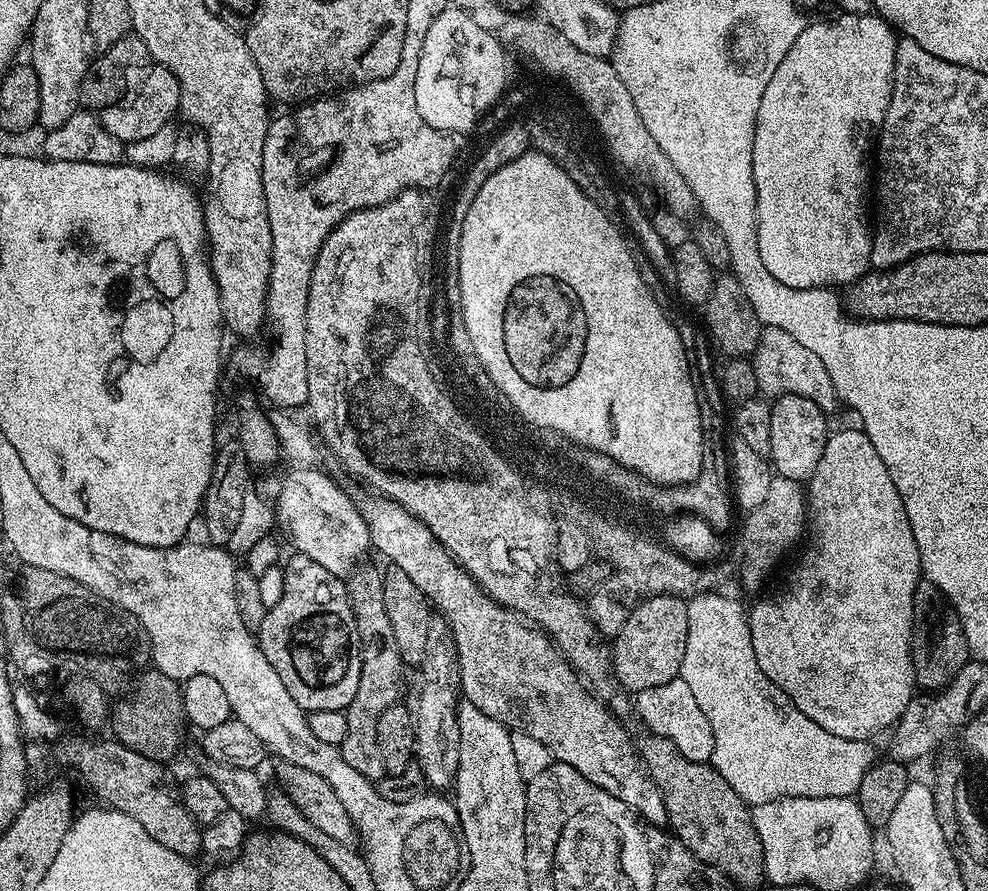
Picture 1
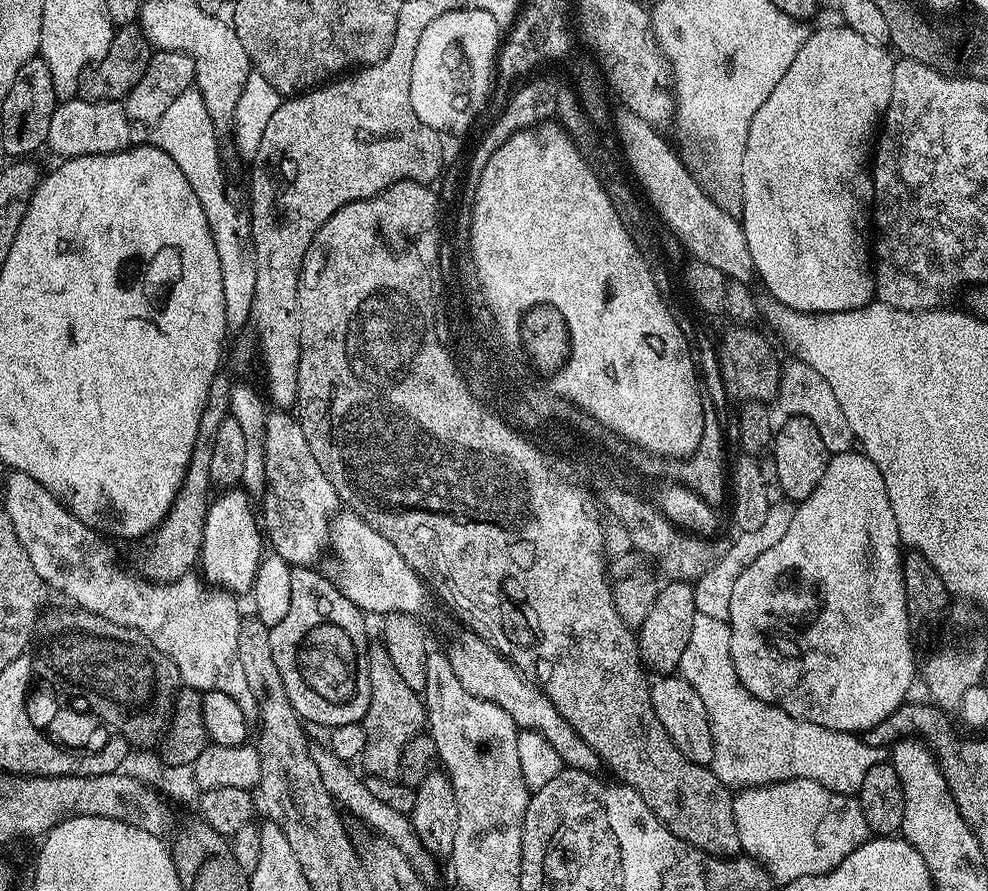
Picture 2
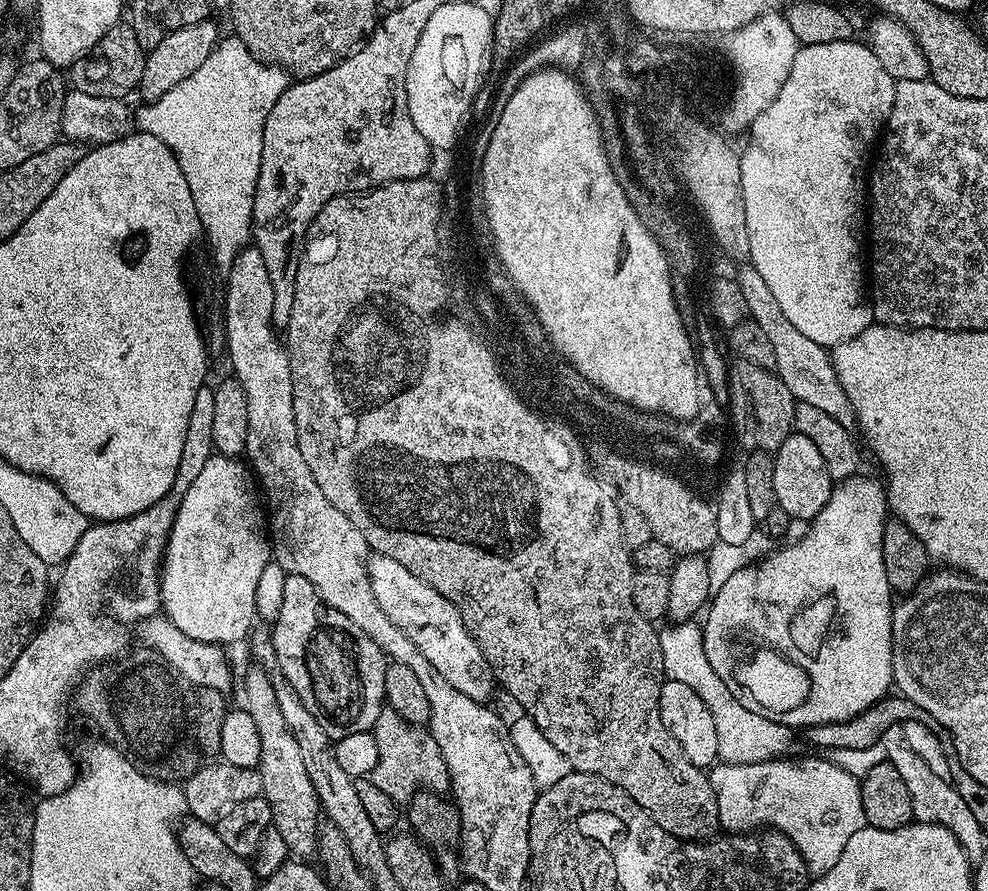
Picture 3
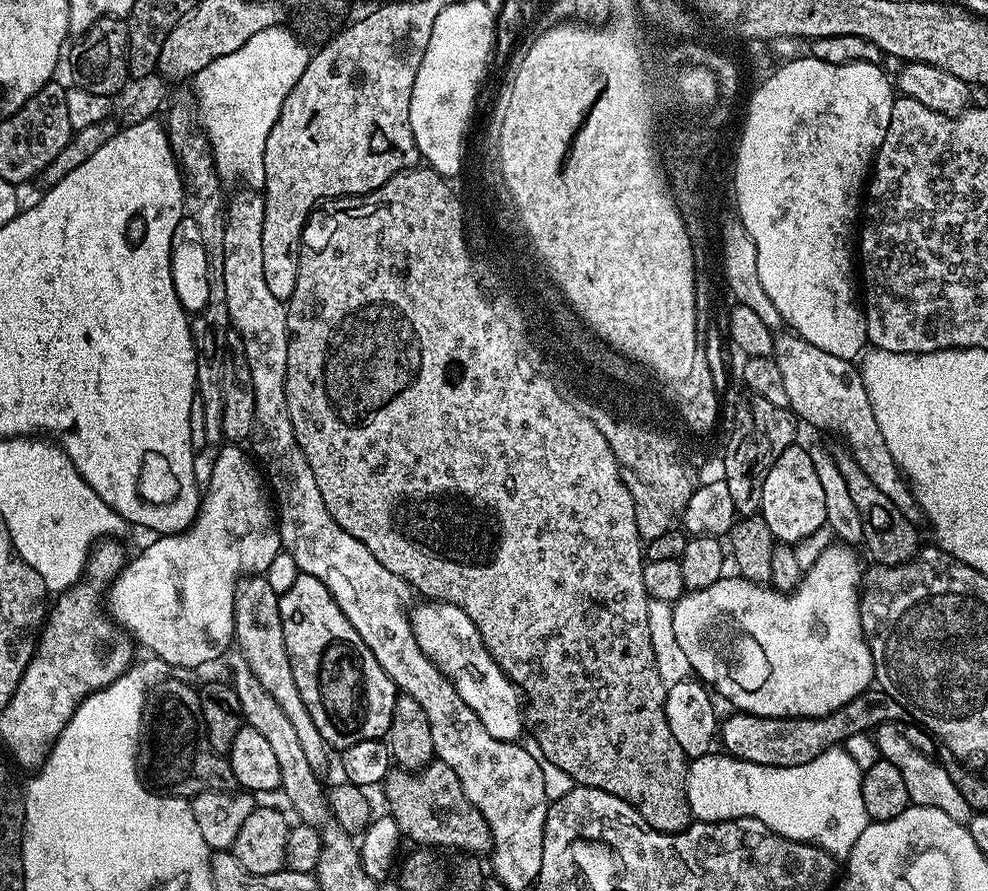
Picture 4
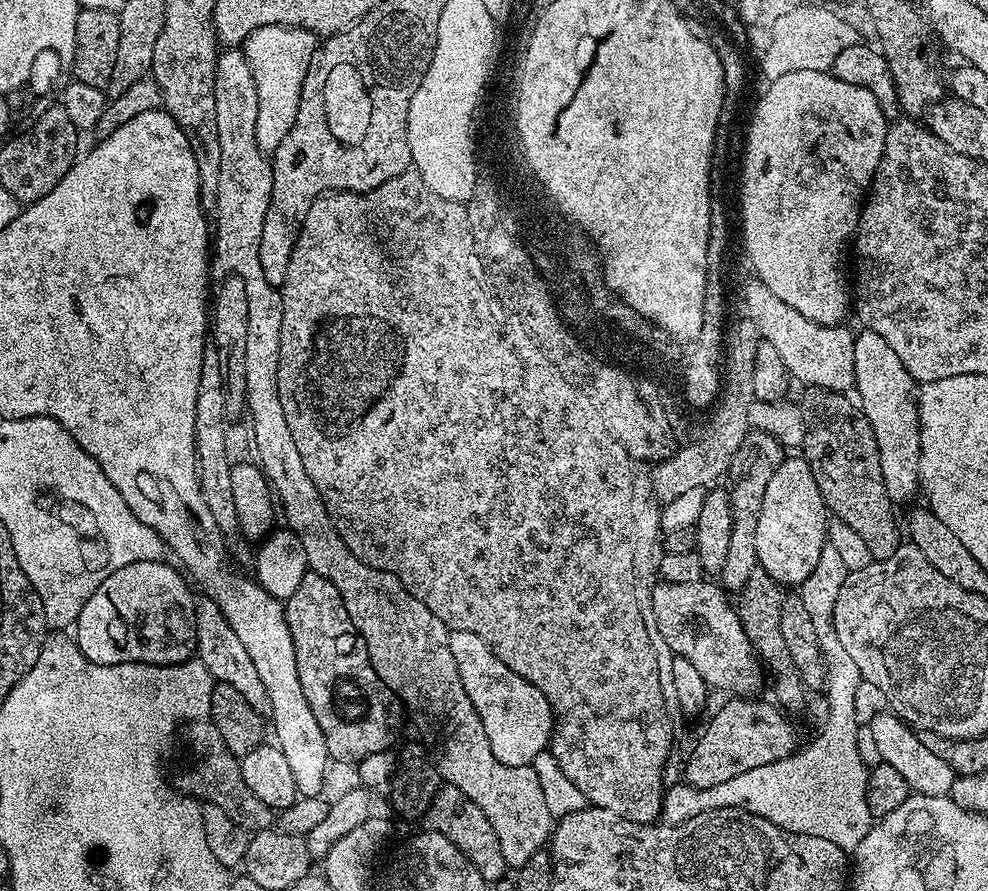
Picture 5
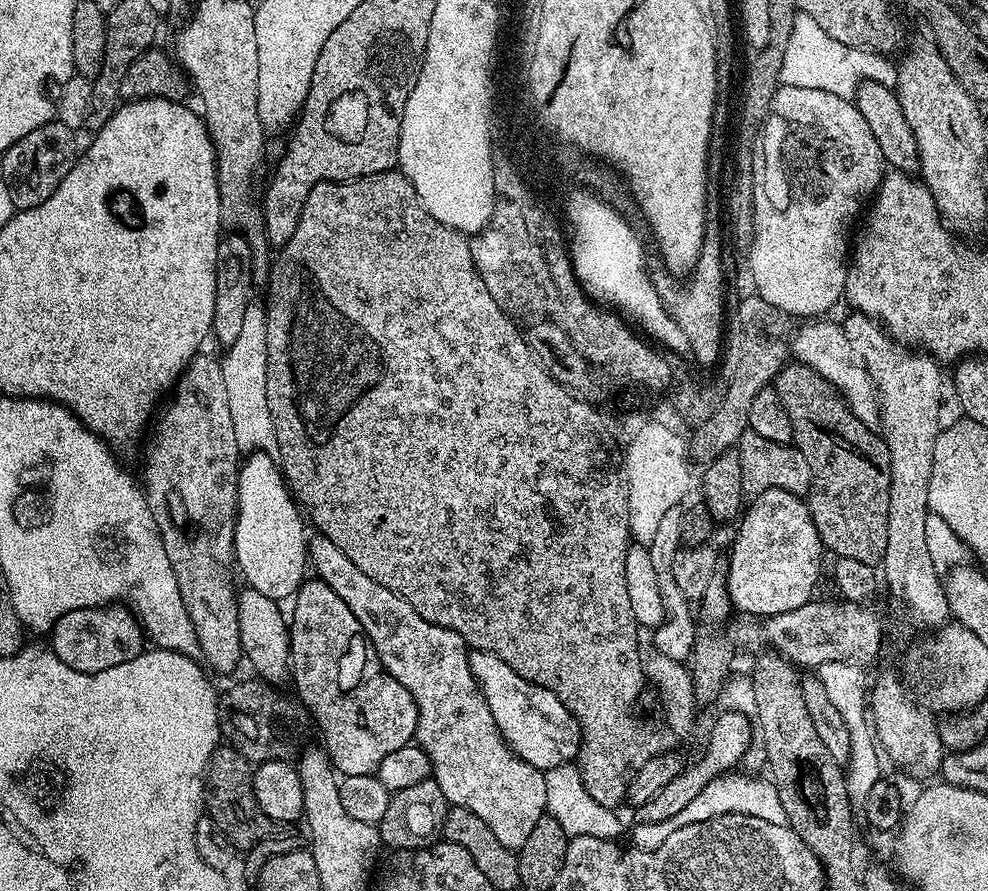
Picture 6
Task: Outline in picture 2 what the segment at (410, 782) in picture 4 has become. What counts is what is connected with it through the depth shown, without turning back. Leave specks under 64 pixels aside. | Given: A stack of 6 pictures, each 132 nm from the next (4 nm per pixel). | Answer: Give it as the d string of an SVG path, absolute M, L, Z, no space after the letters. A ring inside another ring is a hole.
M372 642L368 646L368 673L370 674L370 706L363 718L366 730L366 746L362 757L363 771L368 776L394 780L399 777L402 750L415 736L421 735L422 724L416 721L412 707L417 707L418 693L410 690L398 674L386 646L382 642Z

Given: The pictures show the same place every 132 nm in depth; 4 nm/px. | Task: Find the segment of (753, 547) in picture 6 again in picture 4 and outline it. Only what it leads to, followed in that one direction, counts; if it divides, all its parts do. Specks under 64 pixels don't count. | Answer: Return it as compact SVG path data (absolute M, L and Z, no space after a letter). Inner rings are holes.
M794 443L782 454L778 454L778 462L770 466L770 474L766 474L766 482L762 486L759 515L764 517L770 534L776 542L795 546L800 540L806 539L820 527L827 525L826 498L818 473L814 471L812 453L806 447L800 448Z

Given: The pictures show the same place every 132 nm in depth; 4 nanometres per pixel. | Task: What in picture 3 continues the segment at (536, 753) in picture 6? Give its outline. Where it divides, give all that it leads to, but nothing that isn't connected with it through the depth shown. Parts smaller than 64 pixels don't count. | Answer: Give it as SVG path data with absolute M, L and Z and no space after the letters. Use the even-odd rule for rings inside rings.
M369 555L368 576L372 580L374 598L378 606L382 606L382 614L386 614L386 618L390 618L390 622L398 626L398 630L402 630L402 634L406 634L406 638L418 646L418 650L422 650L426 662L430 662L430 666L434 666L434 670L438 670L438 674L442 674L442 678L446 678L454 690L466 694L466 698L491 701L493 670L456 606L442 598L438 590L426 586L422 578L414 578L414 574L410 574L406 566L394 562L394 558Z

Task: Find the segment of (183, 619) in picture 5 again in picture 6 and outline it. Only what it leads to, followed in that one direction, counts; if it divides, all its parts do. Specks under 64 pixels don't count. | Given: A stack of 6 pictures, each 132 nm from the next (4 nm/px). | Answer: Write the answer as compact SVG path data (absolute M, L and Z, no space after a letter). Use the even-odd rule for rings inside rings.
M124 606L70 610L70 614L62 614L62 618L58 618L58 622L50 629L51 636L50 647L52 652L58 654L58 658L62 658L62 662L66 662L66 666L70 666L70 670L78 670L79 672L110 670L110 666L130 662L146 648L146 633L140 627L139 619Z

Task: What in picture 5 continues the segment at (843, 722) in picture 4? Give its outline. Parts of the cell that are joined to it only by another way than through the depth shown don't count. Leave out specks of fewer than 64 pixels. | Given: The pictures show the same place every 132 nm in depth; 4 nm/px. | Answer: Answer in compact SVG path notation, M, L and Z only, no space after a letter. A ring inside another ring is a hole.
M756 698L725 699L728 701L709 718L704 733L697 738L684 764L683 779L693 788L718 786L718 782L726 782L726 778L734 778L734 774L746 774L746 770L754 770L754 766L770 766L770 762L785 760L797 751L796 728L783 716L785 713L775 703L763 704L760 700L752 699Z

